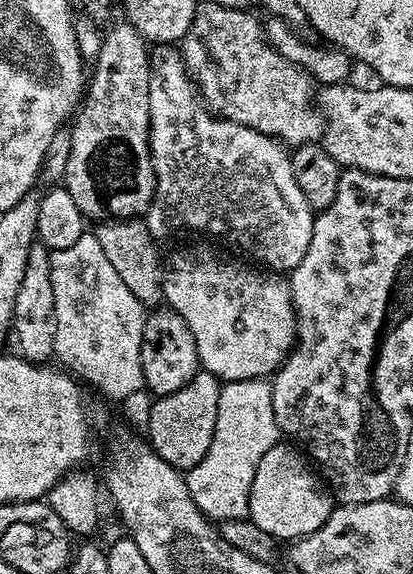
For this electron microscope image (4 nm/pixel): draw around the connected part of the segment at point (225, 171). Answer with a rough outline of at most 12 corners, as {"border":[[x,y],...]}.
{"border":[[149,67],[150,235],[210,230],[292,272],[315,212],[284,142]]}

